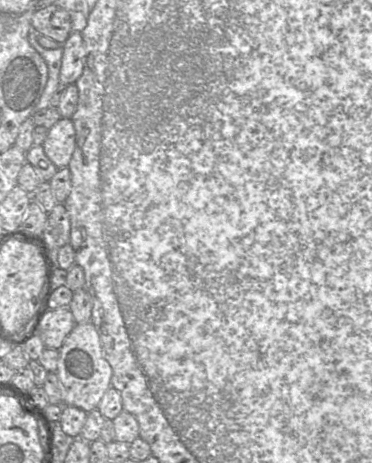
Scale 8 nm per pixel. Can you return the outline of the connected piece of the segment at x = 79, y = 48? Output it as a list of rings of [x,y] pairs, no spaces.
[[[72,32],[63,44],[59,80],[64,85],[75,84],[83,72],[84,43],[80,32]]]

